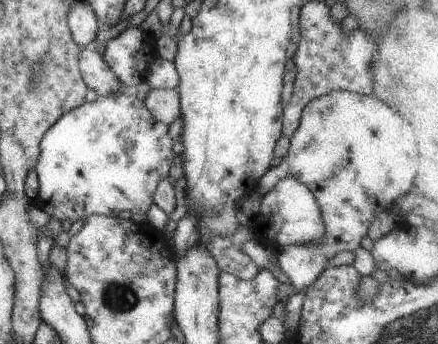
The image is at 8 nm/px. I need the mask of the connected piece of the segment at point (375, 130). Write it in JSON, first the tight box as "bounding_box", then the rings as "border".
{"bounding_box":[255,90,417,291],"border":[[[333,90],[305,105],[289,149],[277,167],[265,170],[255,188],[265,195],[277,181],[291,177],[309,189],[321,212],[323,239],[319,243],[279,247],[275,255],[293,291],[317,279],[333,255],[357,249],[375,213],[389,211],[393,201],[415,191],[417,164],[415,131],[372,93]]]}

